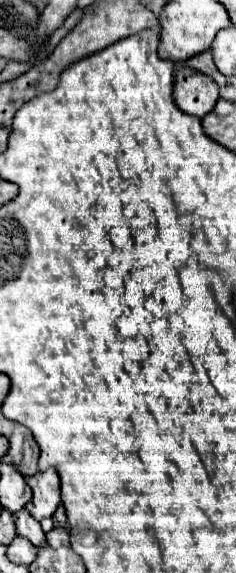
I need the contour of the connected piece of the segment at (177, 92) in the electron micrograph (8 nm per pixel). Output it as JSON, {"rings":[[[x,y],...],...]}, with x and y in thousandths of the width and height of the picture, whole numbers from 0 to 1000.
{"rings":[[[763,117],[737,134],[737,180],[763,194],[831,204],[881,201],[915,176],[924,176],[924,155],[915,145],[873,134],[864,127],[831,127],[797,117]]]}

